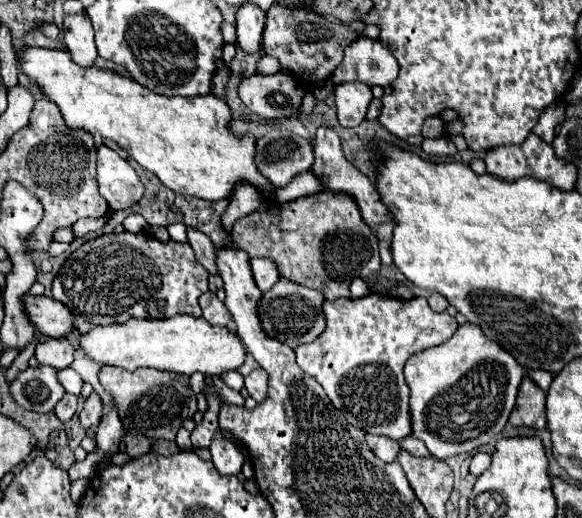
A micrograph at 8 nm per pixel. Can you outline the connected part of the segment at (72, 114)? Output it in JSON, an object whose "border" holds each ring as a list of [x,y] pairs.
{"border":[[[28,46],[20,50],[18,54],[20,70],[30,78],[30,82],[42,92],[42,96],[50,102],[56,102],[56,106],[62,112],[62,118],[68,128],[72,130],[84,130],[92,134],[94,138],[106,138],[114,140],[120,148],[124,148],[142,168],[156,174],[164,186],[170,190],[184,194],[184,196],[196,196],[202,200],[222,200],[228,198],[234,184],[240,180],[246,180],[250,184],[256,184],[264,192],[264,196],[272,196],[274,188],[268,186],[266,178],[260,176],[254,164],[254,138],[236,138],[226,130],[226,124],[230,120],[230,108],[222,98],[216,98],[214,94],[206,96],[160,96],[152,90],[140,86],[132,78],[120,76],[112,70],[102,68],[82,68],[78,66],[68,52],[62,50],[50,50],[50,48],[36,48]]]}

